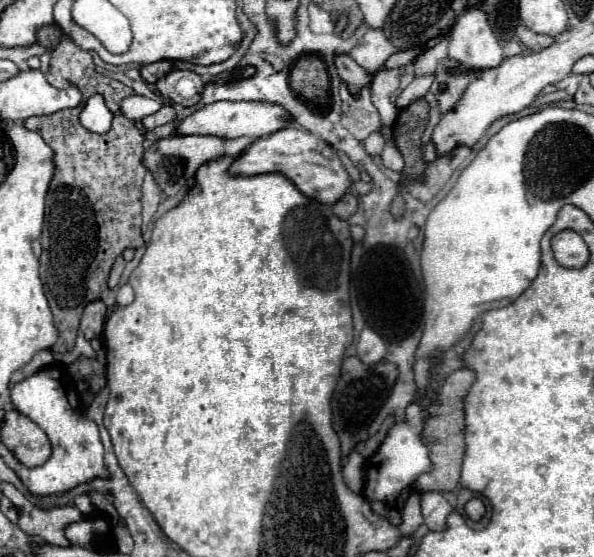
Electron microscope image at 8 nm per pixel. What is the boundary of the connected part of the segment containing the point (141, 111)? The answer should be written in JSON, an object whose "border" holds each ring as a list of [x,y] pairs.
{"border":[[[129,96],[121,102],[121,108],[123,112],[135,112],[135,120],[141,120],[149,114],[155,114],[161,110],[161,102],[157,100],[151,100],[151,98],[145,98],[145,96]]]}

